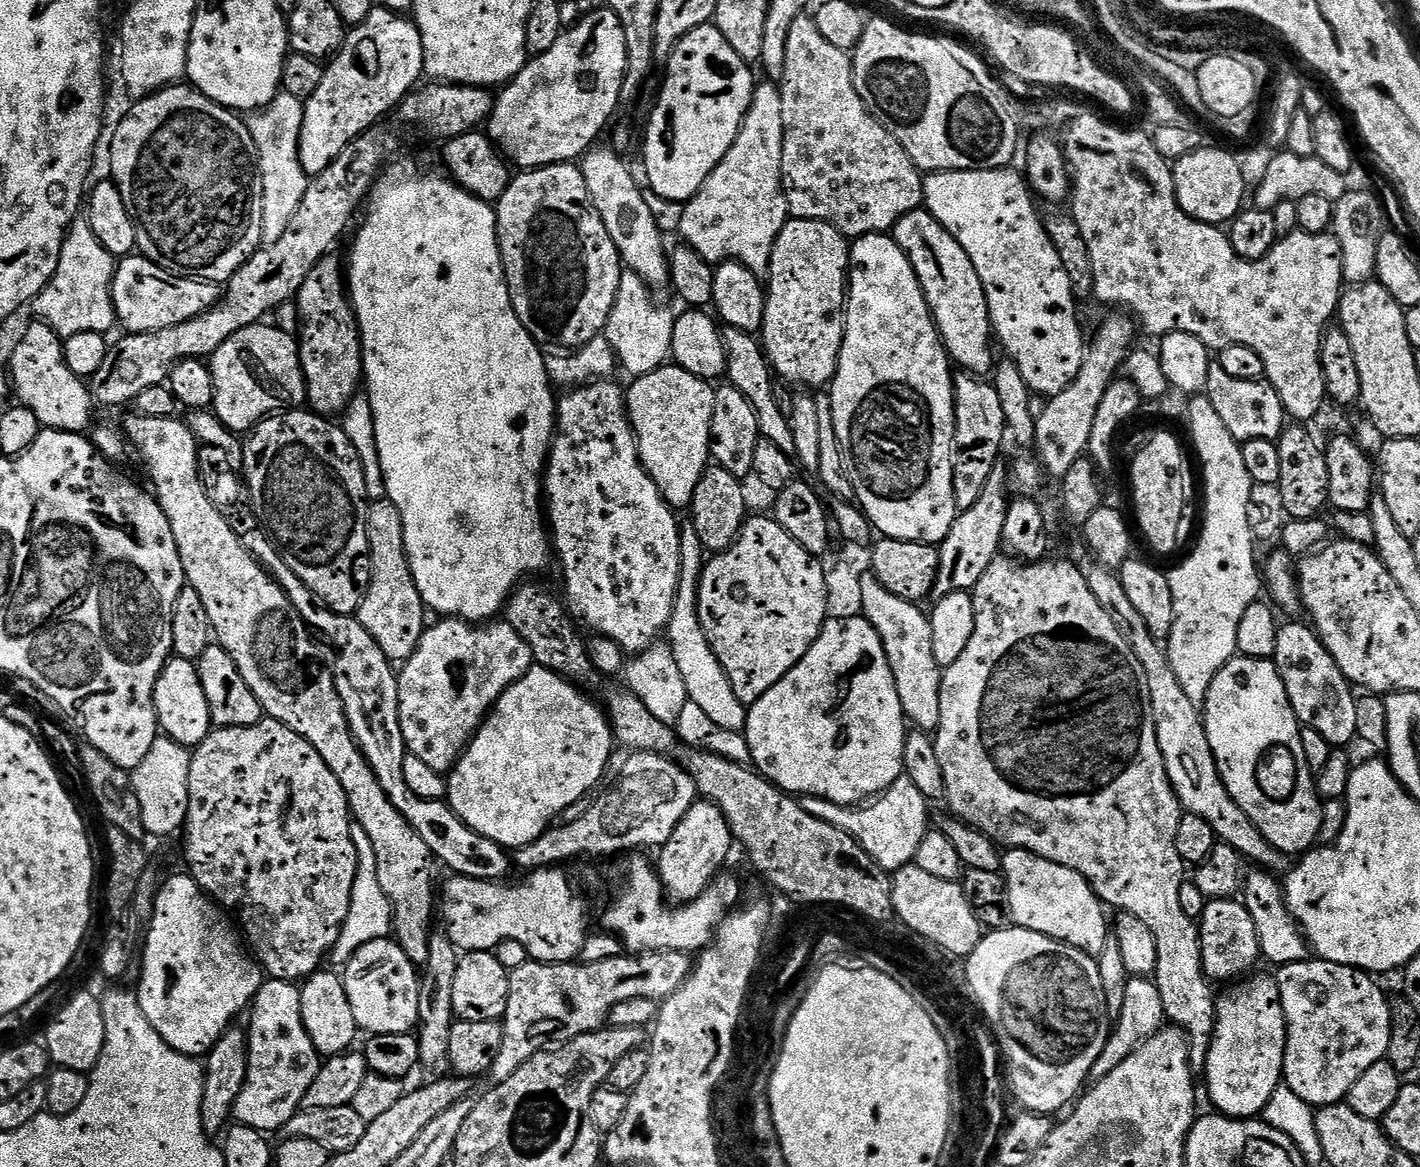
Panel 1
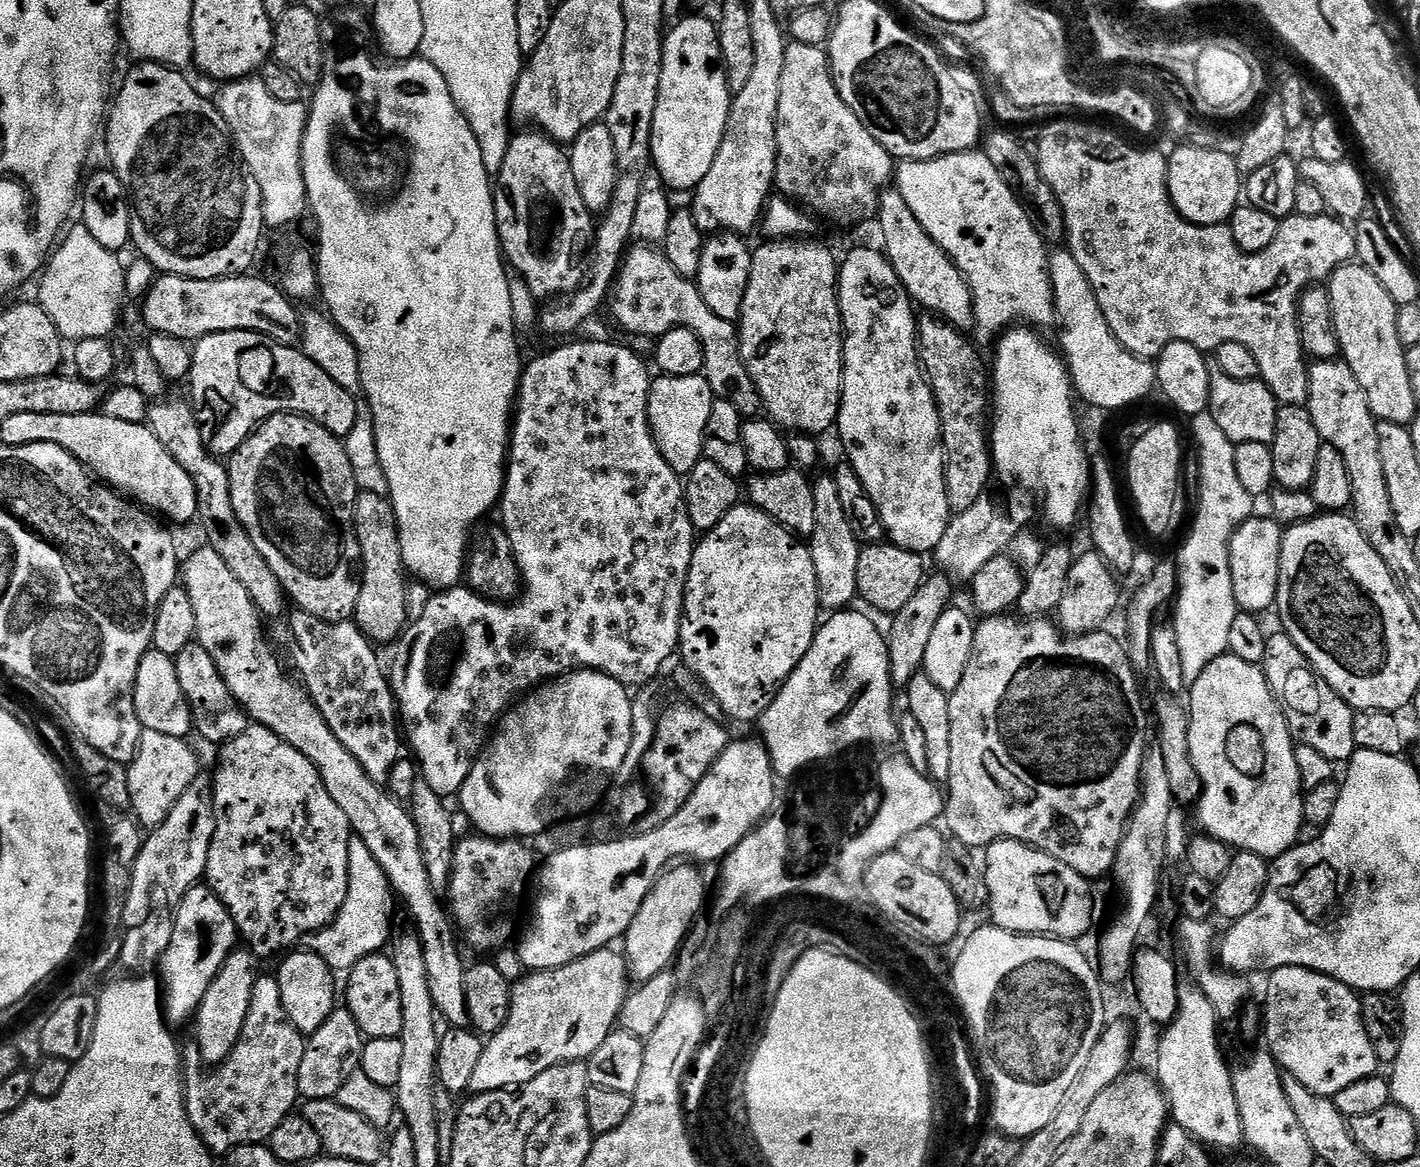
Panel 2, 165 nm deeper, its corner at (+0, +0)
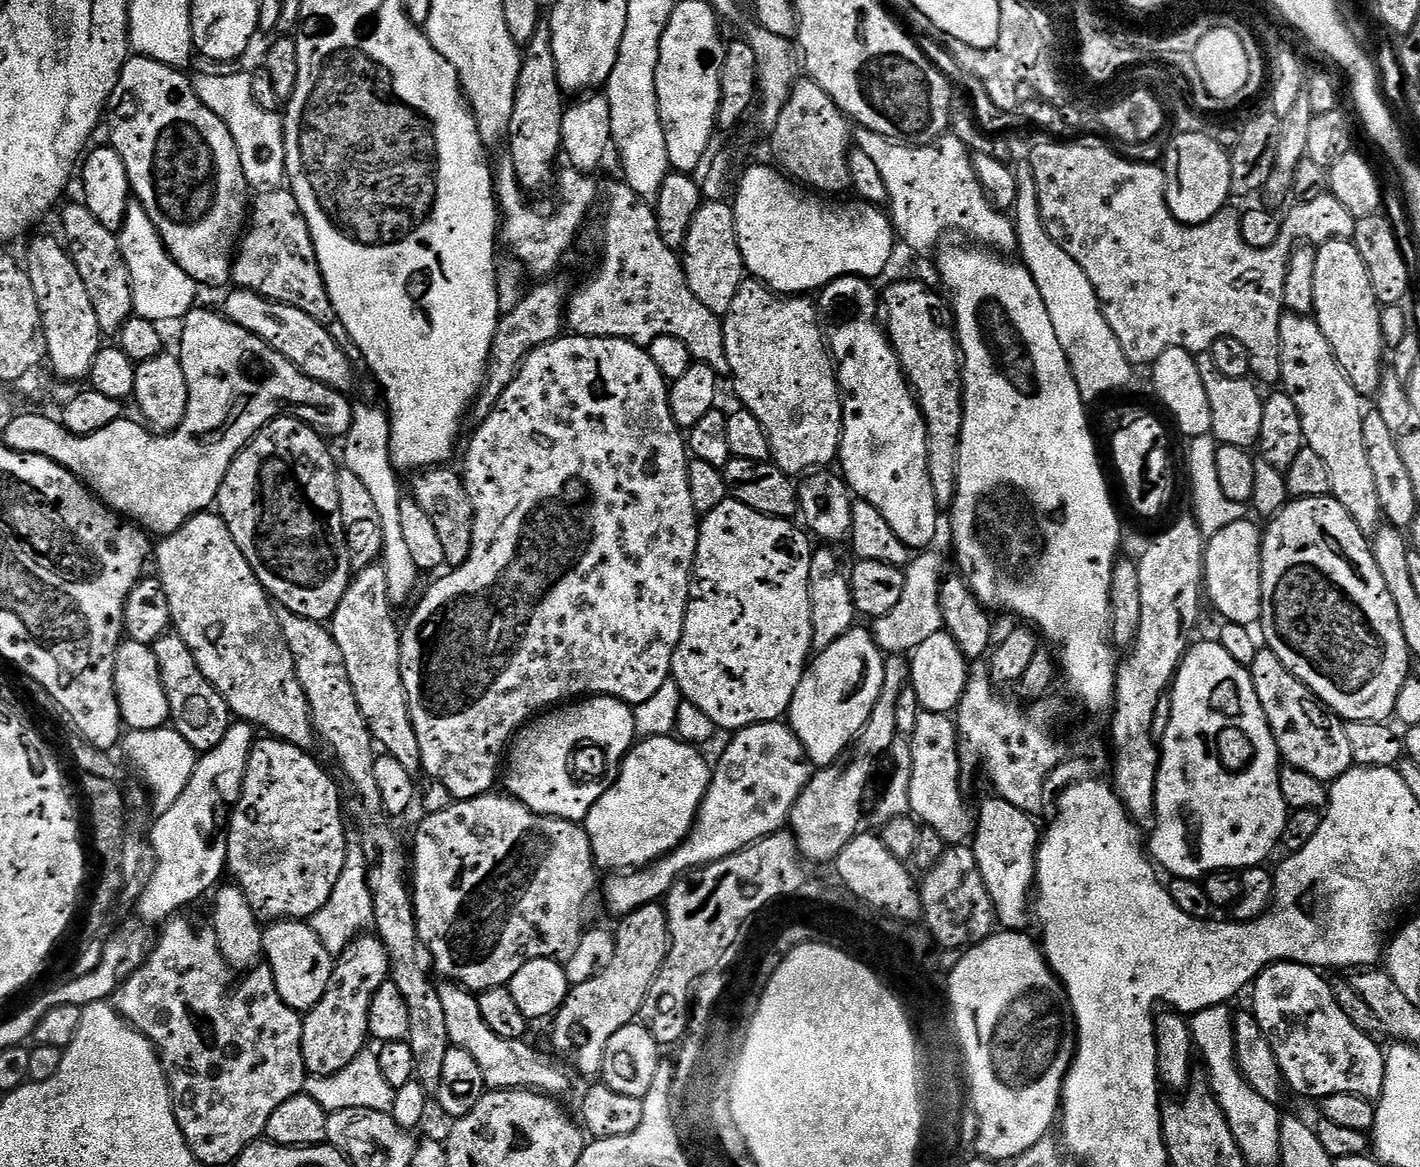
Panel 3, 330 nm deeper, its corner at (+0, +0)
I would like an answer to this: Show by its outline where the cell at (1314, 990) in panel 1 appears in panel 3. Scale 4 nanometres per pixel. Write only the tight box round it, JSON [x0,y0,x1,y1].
[1250,964,1385,1102]

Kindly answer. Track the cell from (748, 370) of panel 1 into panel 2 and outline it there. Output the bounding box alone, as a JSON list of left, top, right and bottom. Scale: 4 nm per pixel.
[610,242,762,418]

